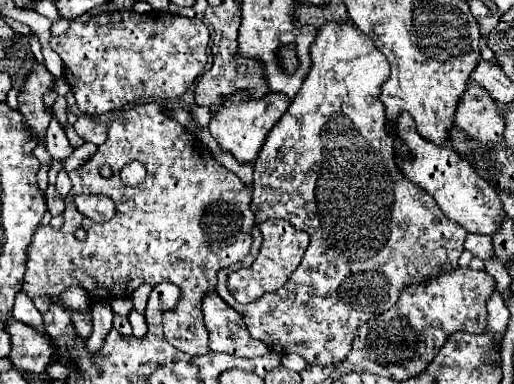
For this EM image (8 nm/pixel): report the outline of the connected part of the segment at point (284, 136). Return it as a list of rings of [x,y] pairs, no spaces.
[[[326,22],[324,26],[320,26],[314,44],[310,46],[310,56],[312,56],[312,68],[308,72],[308,76],[304,78],[302,88],[298,90],[296,98],[292,100],[288,112],[280,118],[280,122],[270,130],[256,162],[254,162],[254,196],[252,196],[252,210],[254,212],[262,212],[262,216],[278,216],[282,220],[288,220],[292,226],[308,232],[310,236],[310,248],[304,254],[300,266],[292,272],[290,280],[276,292],[268,292],[262,298],[250,302],[250,304],[240,304],[236,302],[236,310],[244,316],[244,322],[248,326],[248,332],[252,334],[252,338],[262,340],[268,344],[268,348],[280,356],[296,352],[300,354],[310,366],[340,366],[346,356],[352,352],[352,342],[358,334],[358,328],[362,324],[366,324],[370,318],[386,312],[390,306],[396,304],[400,290],[406,282],[410,280],[424,280],[432,274],[438,272],[448,272],[448,270],[456,270],[458,266],[458,258],[464,250],[464,240],[466,240],[466,230],[452,222],[450,218],[446,218],[442,214],[442,210],[436,206],[434,198],[424,192],[420,186],[412,184],[412,180],[408,180],[396,166],[394,160],[394,140],[386,134],[384,130],[384,106],[380,102],[380,86],[382,82],[386,82],[388,74],[390,74],[390,64],[386,60],[384,54],[380,54],[380,50],[374,46],[372,38],[364,32],[360,32],[360,28],[354,22]]]

